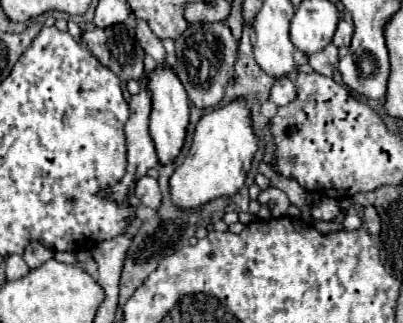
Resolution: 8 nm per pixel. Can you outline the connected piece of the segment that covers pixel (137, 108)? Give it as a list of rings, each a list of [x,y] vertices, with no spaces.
[[[142,78],[142,90],[130,100],[130,118],[124,126],[128,146],[128,168],[126,168],[128,172],[116,186],[110,188],[110,192],[104,192],[110,194],[110,198],[116,202],[126,202],[126,190],[134,188],[136,180],[146,176],[148,168],[158,166],[154,142],[148,132],[148,120],[150,120],[150,94],[146,90],[146,78]]]

